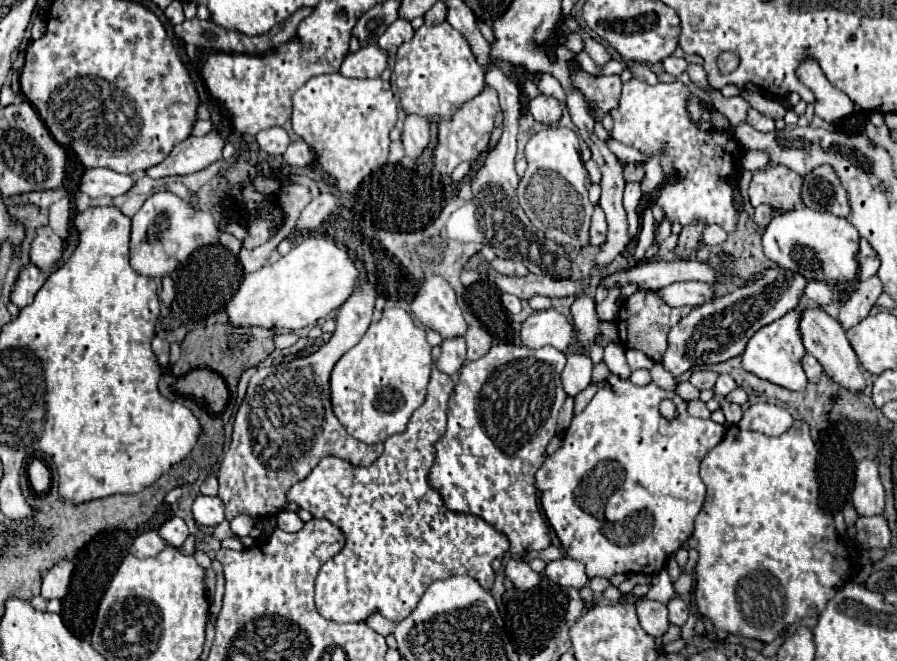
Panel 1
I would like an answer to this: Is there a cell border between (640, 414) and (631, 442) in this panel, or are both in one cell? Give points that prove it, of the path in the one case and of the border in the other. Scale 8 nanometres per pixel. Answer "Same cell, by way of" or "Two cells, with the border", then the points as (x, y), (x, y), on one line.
Same cell, by way of (638, 411), (629, 413)

